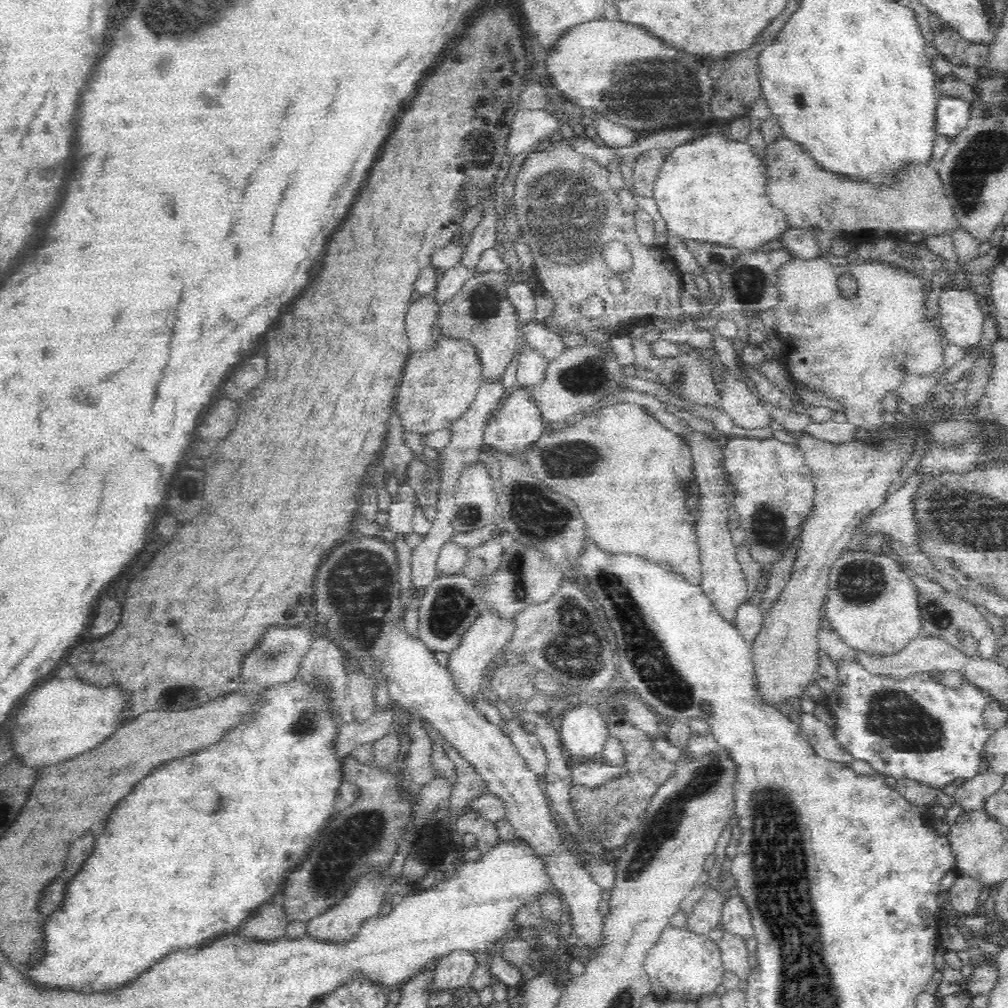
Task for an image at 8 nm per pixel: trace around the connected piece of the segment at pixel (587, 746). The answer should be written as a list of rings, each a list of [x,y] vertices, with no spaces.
[[[582,702],[572,708],[560,726],[560,736],[564,746],[574,756],[597,758],[608,738],[608,727],[602,708],[597,704]]]

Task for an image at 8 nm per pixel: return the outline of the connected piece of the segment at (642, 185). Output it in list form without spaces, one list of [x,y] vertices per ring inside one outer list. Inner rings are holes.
[[[673,147],[646,150],[631,163],[634,171],[632,183],[635,194],[653,198],[652,186],[656,182],[658,170],[672,149]]]

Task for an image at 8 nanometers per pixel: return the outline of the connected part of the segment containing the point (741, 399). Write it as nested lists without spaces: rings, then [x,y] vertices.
[[[729,371],[724,377],[726,379],[721,383],[722,410],[728,413],[728,416],[732,417],[734,424],[746,430],[768,427],[772,420],[770,420],[770,414],[766,409],[766,404],[757,397],[750,382],[747,379],[738,378],[736,375],[729,373]]]

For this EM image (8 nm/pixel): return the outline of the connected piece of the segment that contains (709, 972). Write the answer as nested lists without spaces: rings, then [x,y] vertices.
[[[688,926],[665,927],[660,939],[649,951],[644,968],[650,978],[651,993],[658,1001],[698,1001],[704,995],[715,993],[727,975],[719,944],[708,935],[692,932]]]

